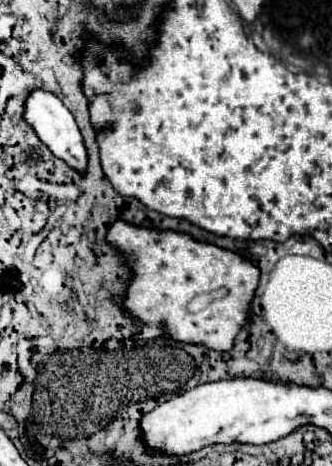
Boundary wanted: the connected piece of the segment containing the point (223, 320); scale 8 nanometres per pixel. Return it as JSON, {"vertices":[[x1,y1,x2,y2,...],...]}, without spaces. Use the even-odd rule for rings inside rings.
{"vertices":[[117,221,111,225,107,233,107,243,111,243,117,251,121,251,127,259,133,259,137,263,135,279,129,285,127,299,123,301,123,309,131,315,135,315,143,331,135,335,135,339,157,339,157,337,171,337,181,343,193,343,193,345,205,345,215,351,231,351,235,335,247,327,247,315,249,315,249,303,255,295,257,283,259,283,259,269,251,265,251,261,243,259,239,253,221,249,217,245,199,243,193,241,185,233,175,231,155,231,145,227,133,227,129,223],[213,293,211,301,201,307,191,307,197,297]]}

